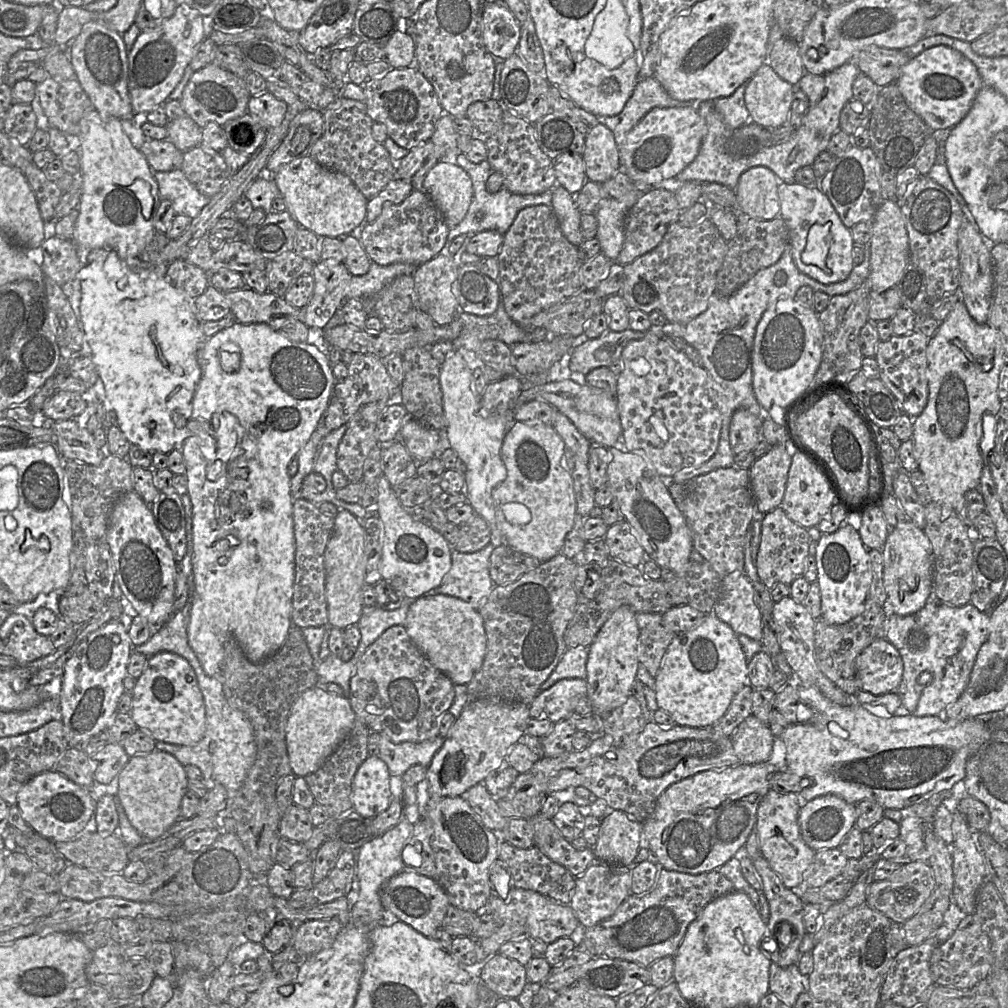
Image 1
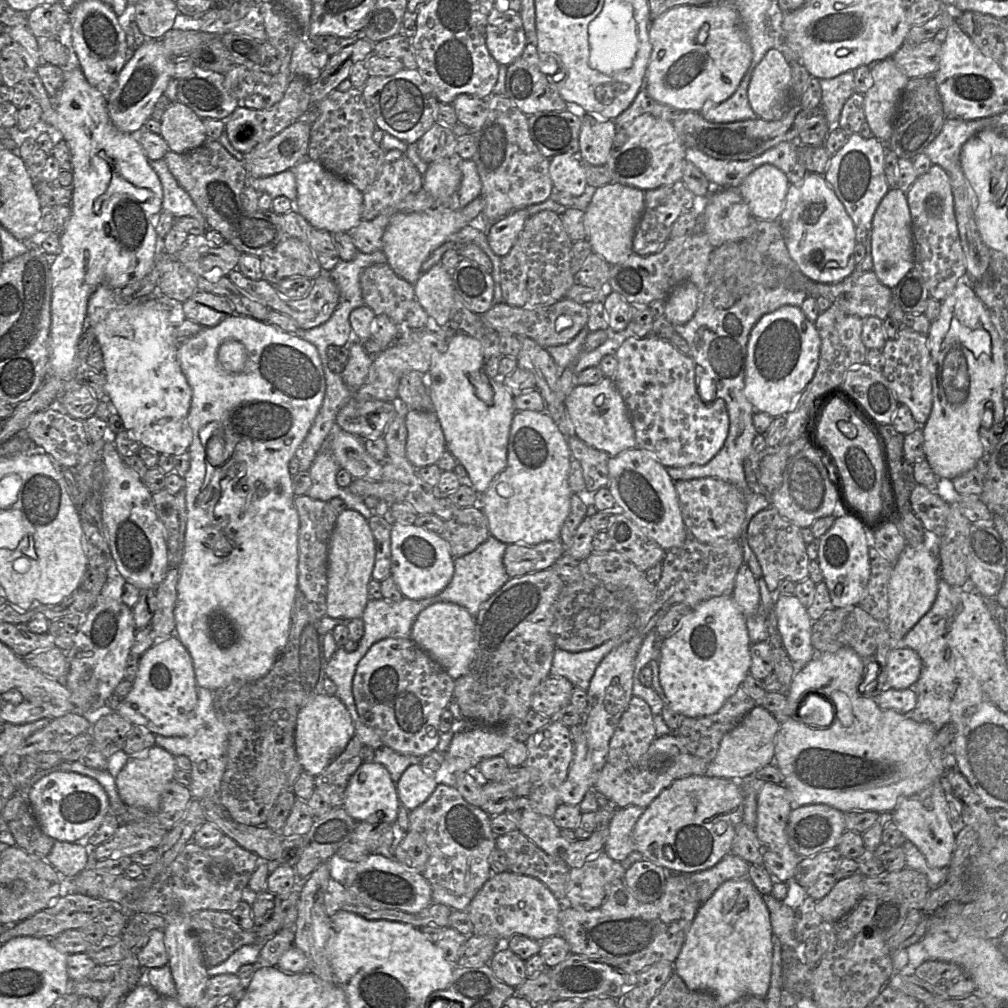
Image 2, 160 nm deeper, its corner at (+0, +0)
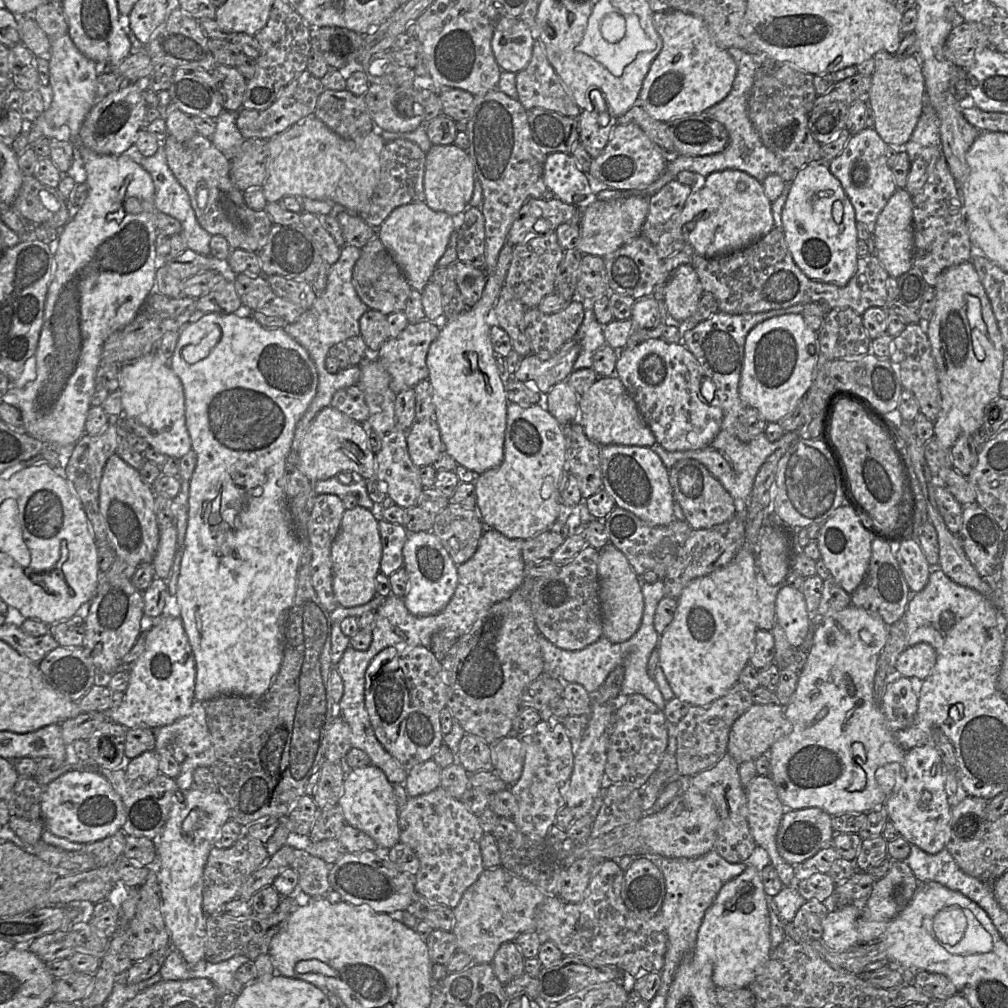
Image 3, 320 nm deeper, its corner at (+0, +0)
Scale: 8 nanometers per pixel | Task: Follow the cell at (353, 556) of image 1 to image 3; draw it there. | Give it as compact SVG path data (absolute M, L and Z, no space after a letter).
M361 506L345 510L339 533L331 547L332 588L339 606L344 608L357 607L374 598L381 556L382 545L378 520L372 511Z

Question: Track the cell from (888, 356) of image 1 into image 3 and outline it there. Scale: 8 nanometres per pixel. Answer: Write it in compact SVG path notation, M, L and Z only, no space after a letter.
M927 322L907 324L902 333L892 337L890 363L904 390L909 390L918 401L920 413L935 422L941 409L941 394L932 349L927 336Z

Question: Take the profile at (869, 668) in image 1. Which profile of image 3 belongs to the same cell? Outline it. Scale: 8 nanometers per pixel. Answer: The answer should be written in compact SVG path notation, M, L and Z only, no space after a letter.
M928 643L907 647L898 657L895 672L902 677L924 681L932 672L937 660L935 649Z

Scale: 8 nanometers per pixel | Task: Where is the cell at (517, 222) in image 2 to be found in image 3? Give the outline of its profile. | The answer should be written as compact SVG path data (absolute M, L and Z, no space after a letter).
M530 199L521 207L508 234L507 244L513 246L535 235L556 231L562 223L579 223L582 210L559 199Z

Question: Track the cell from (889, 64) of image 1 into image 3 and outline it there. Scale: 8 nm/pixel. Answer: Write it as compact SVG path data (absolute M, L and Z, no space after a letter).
M963 22L954 27L946 40L946 56L957 67L969 70L976 55L989 47L987 28L975 22Z

